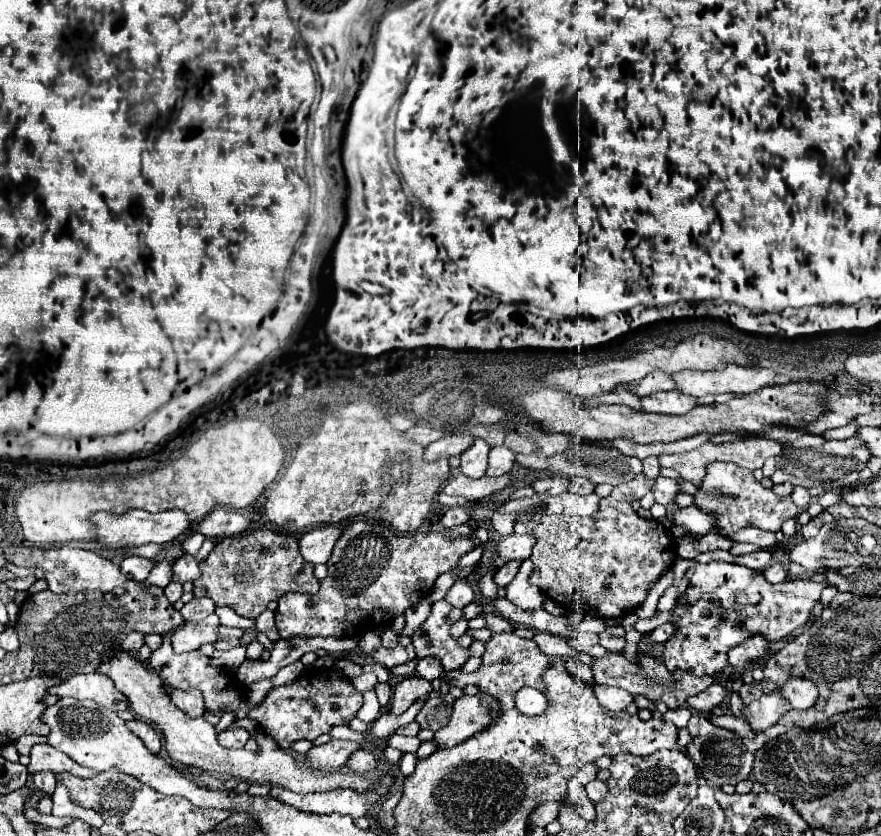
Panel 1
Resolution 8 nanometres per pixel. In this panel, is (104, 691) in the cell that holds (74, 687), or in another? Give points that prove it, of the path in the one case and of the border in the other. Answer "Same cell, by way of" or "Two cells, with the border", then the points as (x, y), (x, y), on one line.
Same cell, by way of (89, 691)

